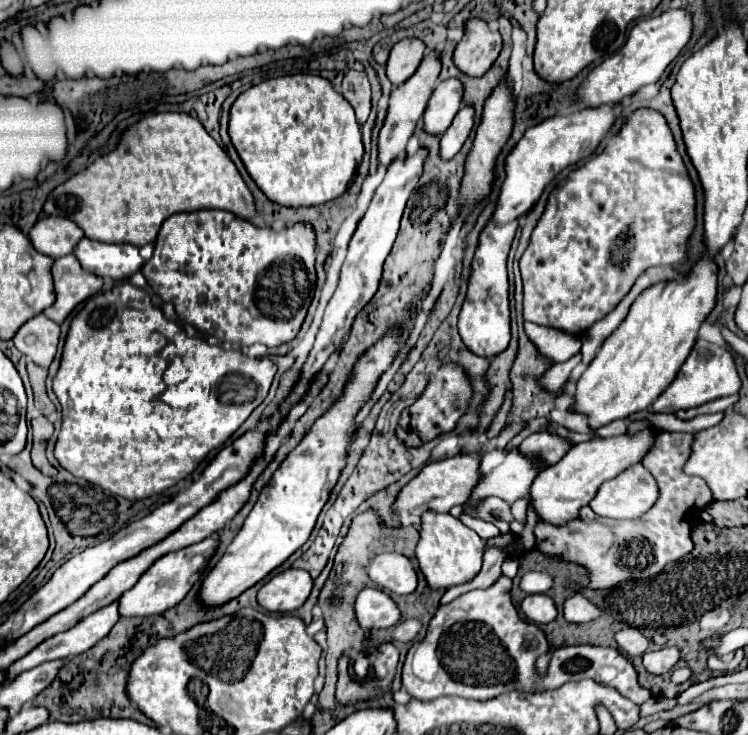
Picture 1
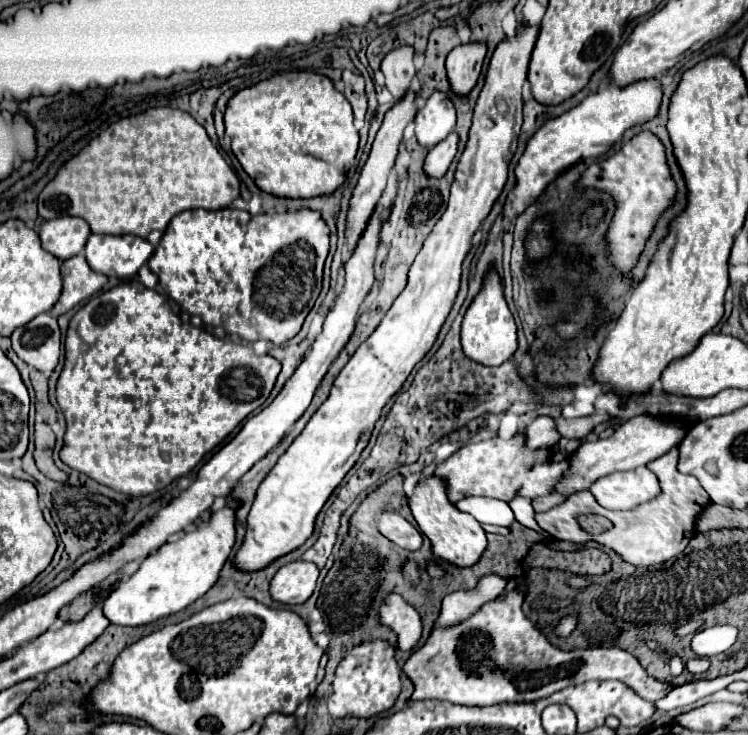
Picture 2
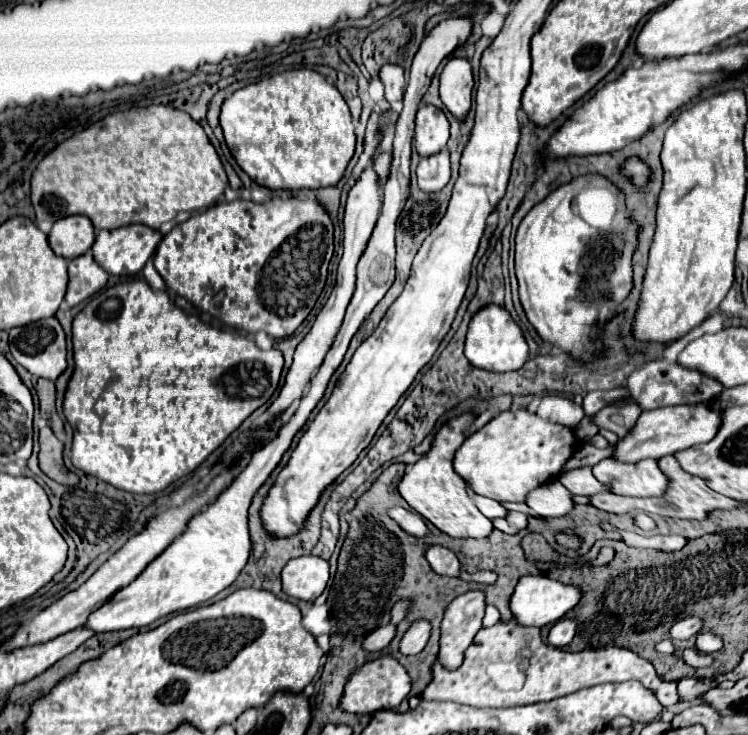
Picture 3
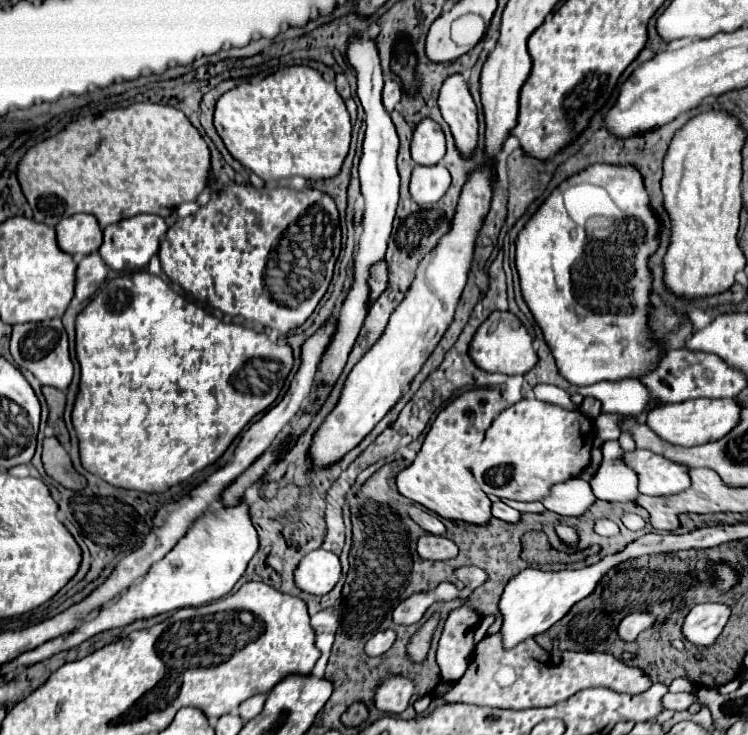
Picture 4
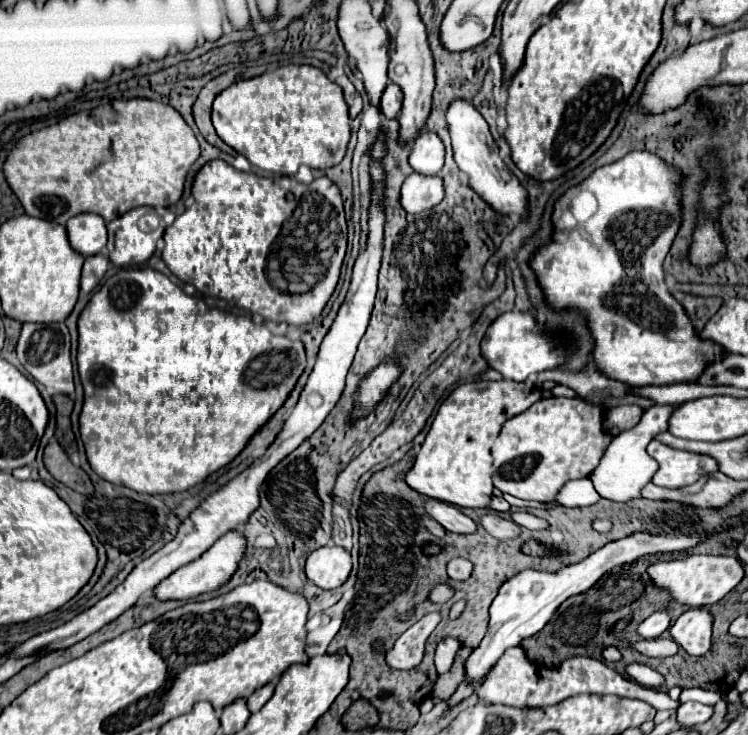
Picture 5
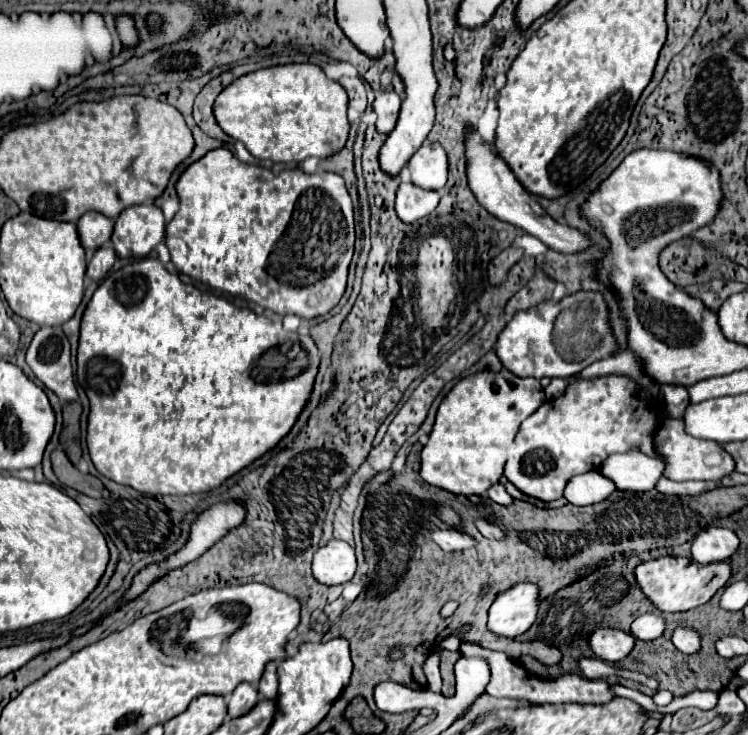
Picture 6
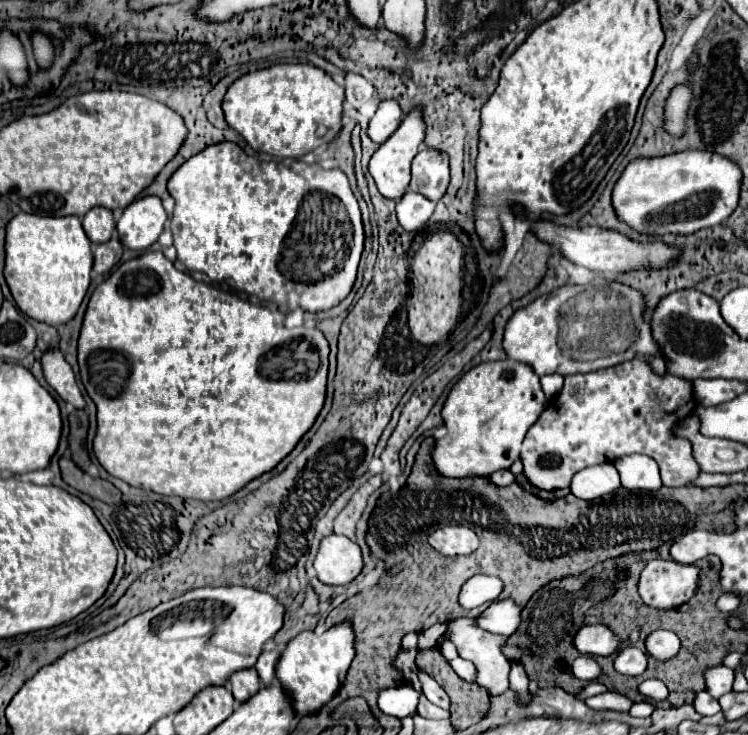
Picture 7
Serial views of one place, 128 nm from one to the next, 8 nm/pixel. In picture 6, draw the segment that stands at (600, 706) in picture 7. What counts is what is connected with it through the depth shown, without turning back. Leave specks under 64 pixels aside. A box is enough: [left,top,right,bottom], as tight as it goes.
[460,642,613,704]

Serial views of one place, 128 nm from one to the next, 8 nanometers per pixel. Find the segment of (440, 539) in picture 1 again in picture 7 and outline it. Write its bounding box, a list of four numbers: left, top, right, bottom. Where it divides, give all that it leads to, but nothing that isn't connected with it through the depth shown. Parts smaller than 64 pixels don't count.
[434,358,546,476]

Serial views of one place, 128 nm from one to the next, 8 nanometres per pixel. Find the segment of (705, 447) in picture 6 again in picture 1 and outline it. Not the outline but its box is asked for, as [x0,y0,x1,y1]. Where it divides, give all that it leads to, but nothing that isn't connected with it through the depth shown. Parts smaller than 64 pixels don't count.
[590,464,658,520]

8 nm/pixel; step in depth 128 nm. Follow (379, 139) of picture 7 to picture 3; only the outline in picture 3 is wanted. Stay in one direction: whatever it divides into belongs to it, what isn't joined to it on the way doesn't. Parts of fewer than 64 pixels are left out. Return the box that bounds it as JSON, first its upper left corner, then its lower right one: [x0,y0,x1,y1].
[380,64,406,106]

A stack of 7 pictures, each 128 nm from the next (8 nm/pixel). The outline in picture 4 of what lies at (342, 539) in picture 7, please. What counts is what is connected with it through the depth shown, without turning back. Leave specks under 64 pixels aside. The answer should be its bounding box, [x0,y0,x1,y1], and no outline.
[296,548,342,596]

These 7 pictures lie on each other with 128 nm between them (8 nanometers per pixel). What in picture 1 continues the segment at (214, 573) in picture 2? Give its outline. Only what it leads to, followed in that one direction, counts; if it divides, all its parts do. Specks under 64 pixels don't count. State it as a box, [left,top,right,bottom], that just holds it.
[118,534,220,618]

